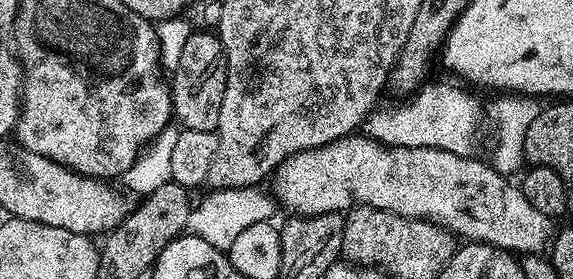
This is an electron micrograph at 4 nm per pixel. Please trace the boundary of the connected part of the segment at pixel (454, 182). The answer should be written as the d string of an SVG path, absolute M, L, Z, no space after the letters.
M352 135L350 137L342 137L340 141L333 141L328 145L322 145L320 149L306 149L300 153L294 153L291 157L287 157L280 162L278 168L273 174L273 182L275 181L275 191L273 197L276 202L285 208L291 209L295 215L310 215L312 213L343 213L350 210L352 206L368 205L374 209L384 209L390 213L396 213L402 217L419 217L423 221L431 221L434 225L440 225L443 229L450 230L455 234L456 238L466 239L471 243L482 243L484 245L496 245L498 249L505 249L512 255L539 255L550 246L551 238L557 232L557 225L554 220L545 215L541 215L541 211L537 211L537 207L533 207L533 203L529 203L529 199L525 199L522 188L518 184L510 185L508 178L500 173L495 167L486 160L474 161L474 156L463 156L461 154L453 154L452 151L437 150L433 147L413 147L409 149L403 146L383 145L381 142L372 140L367 135Z

